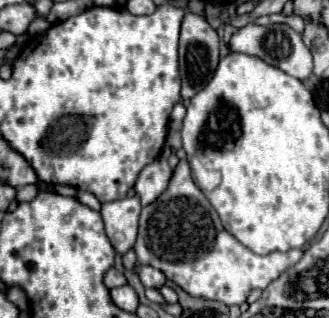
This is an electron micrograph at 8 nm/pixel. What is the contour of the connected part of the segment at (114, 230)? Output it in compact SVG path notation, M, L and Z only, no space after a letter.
M126 197L112 203L104 203L100 213L104 219L106 235L116 249L116 253L124 255L128 249L134 247L136 233L138 233L138 217L140 217L140 199Z

